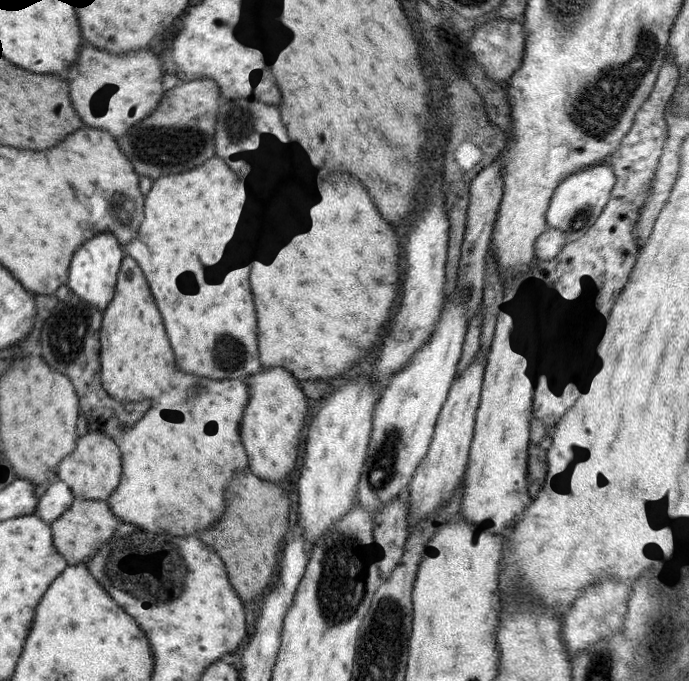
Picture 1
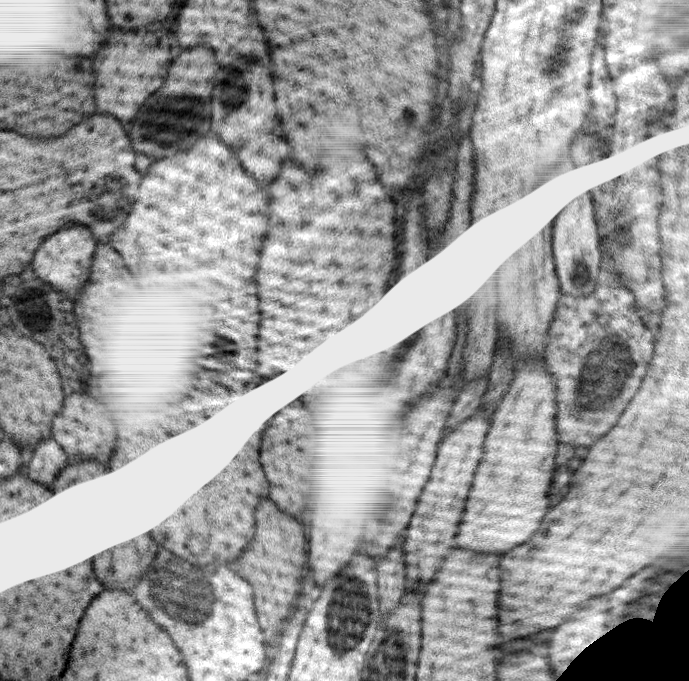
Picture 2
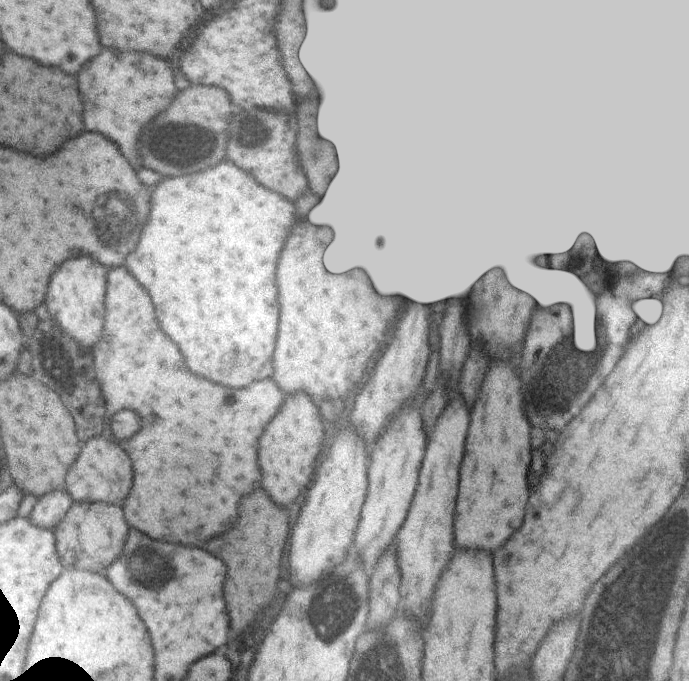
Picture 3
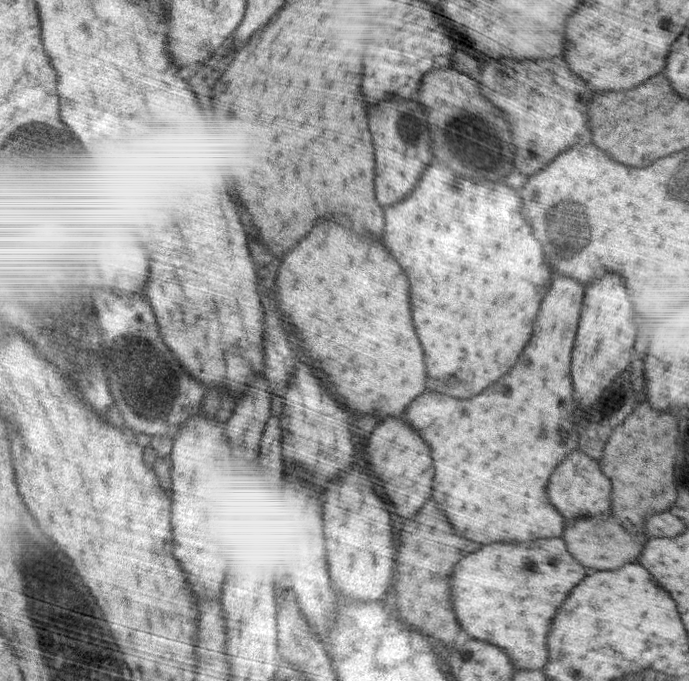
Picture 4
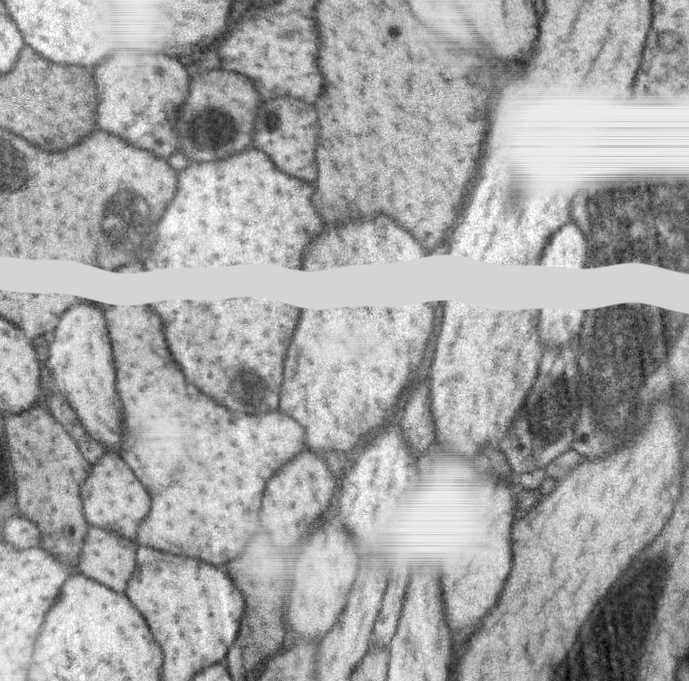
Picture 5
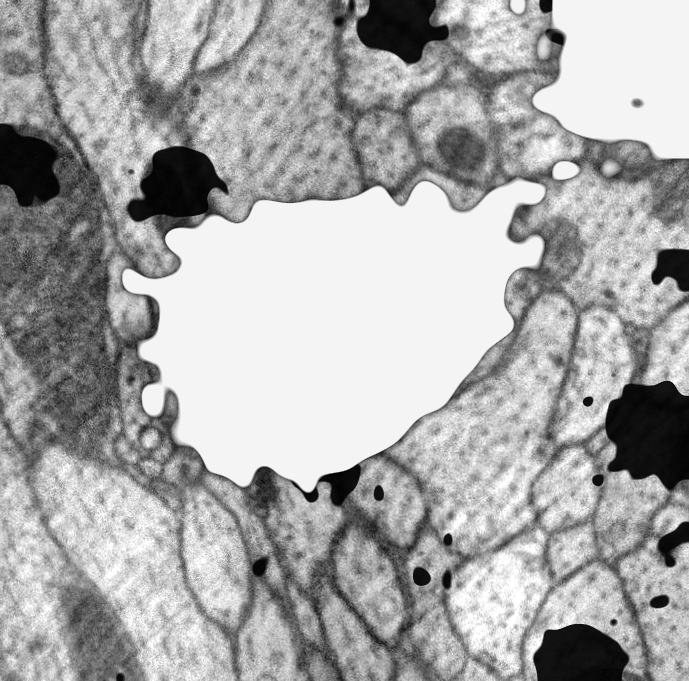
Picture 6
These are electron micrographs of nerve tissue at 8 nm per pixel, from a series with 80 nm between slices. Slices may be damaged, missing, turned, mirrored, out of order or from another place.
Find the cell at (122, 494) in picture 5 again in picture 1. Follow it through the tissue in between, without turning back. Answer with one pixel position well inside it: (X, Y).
(94, 470)

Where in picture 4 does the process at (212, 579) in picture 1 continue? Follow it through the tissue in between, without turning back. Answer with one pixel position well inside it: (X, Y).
(503, 588)

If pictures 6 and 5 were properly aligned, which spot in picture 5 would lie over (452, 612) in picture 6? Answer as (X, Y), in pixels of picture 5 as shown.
(240, 621)

